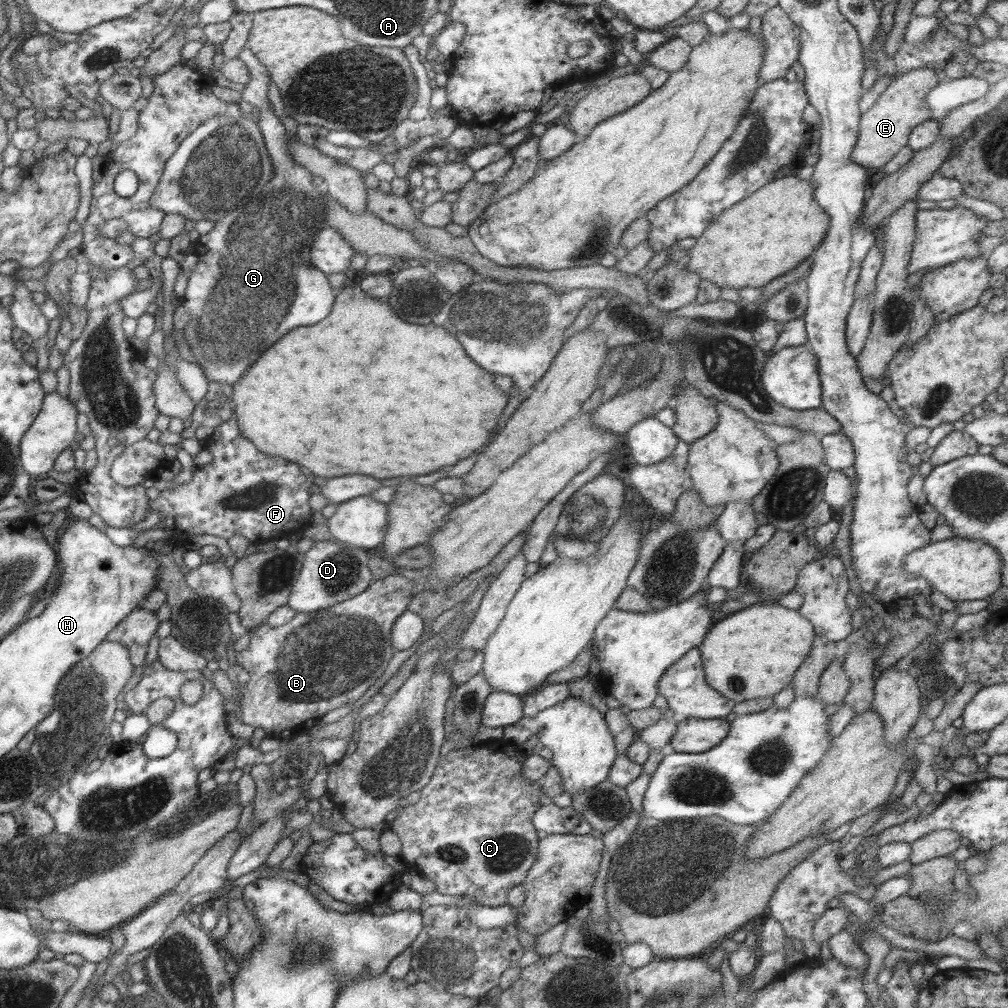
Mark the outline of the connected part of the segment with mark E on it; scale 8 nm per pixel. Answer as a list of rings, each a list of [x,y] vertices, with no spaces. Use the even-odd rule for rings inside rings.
[[[919,67],[896,76],[879,94],[871,108],[860,116],[858,137],[850,159],[865,168],[879,168],[887,164],[893,155],[907,144],[911,130],[917,124],[932,118],[926,94],[941,80],[941,77],[942,75],[935,69],[927,67]]]

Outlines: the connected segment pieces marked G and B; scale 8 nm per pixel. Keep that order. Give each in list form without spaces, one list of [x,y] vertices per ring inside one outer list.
[[[247,46],[239,52],[238,59],[249,69],[250,76],[240,95],[243,101],[259,112],[256,123],[271,163],[272,175],[257,196],[253,196],[251,201],[237,204],[235,211],[217,220],[208,234],[201,234],[191,245],[191,250],[197,256],[197,263],[189,272],[184,295],[180,297],[181,306],[190,314],[189,323],[182,331],[189,347],[189,360],[203,369],[207,380],[230,385],[255,360],[255,356],[259,356],[261,350],[265,350],[285,332],[323,320],[329,314],[336,295],[336,290],[328,283],[327,275],[309,262],[308,255],[315,235],[327,227],[323,220],[325,206],[320,201],[321,188],[311,183],[312,174],[295,162],[288,151],[291,140],[289,132],[272,108],[269,108],[267,86],[270,85],[270,76],[266,68]]]
[[[394,573],[393,575],[387,575],[387,577],[373,580],[363,592],[356,594],[353,598],[334,604],[329,608],[323,608],[315,612],[295,613],[295,616],[287,624],[282,624],[280,627],[273,628],[267,623],[263,623],[249,630],[250,641],[248,646],[235,653],[237,668],[243,674],[243,687],[240,689],[241,700],[238,705],[239,710],[241,710],[241,722],[246,726],[262,728],[266,736],[278,740],[290,739],[296,735],[307,733],[328,711],[354,703],[385,672],[387,662],[389,662],[393,653],[396,652],[390,639],[393,623],[402,612],[408,610],[409,600],[417,593],[418,590],[414,589],[414,584],[411,580],[408,580],[401,574]]]

